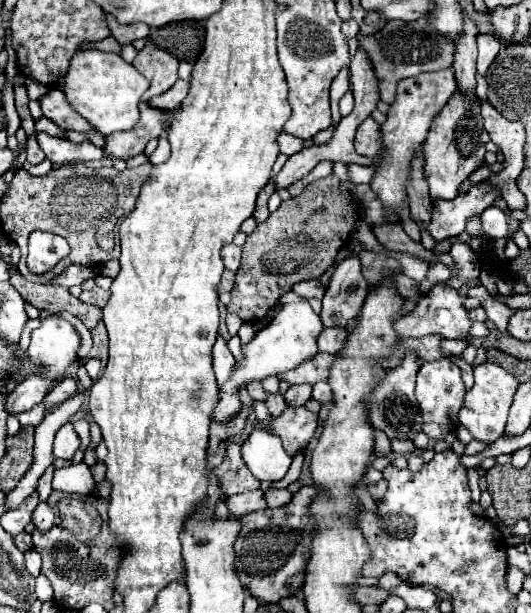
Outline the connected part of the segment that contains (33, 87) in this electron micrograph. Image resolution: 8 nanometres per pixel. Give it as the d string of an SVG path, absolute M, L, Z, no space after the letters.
M26 79L26 87L28 87L28 97L30 99L40 99L44 97L52 87L48 85L42 85L42 83L36 83L34 79Z

